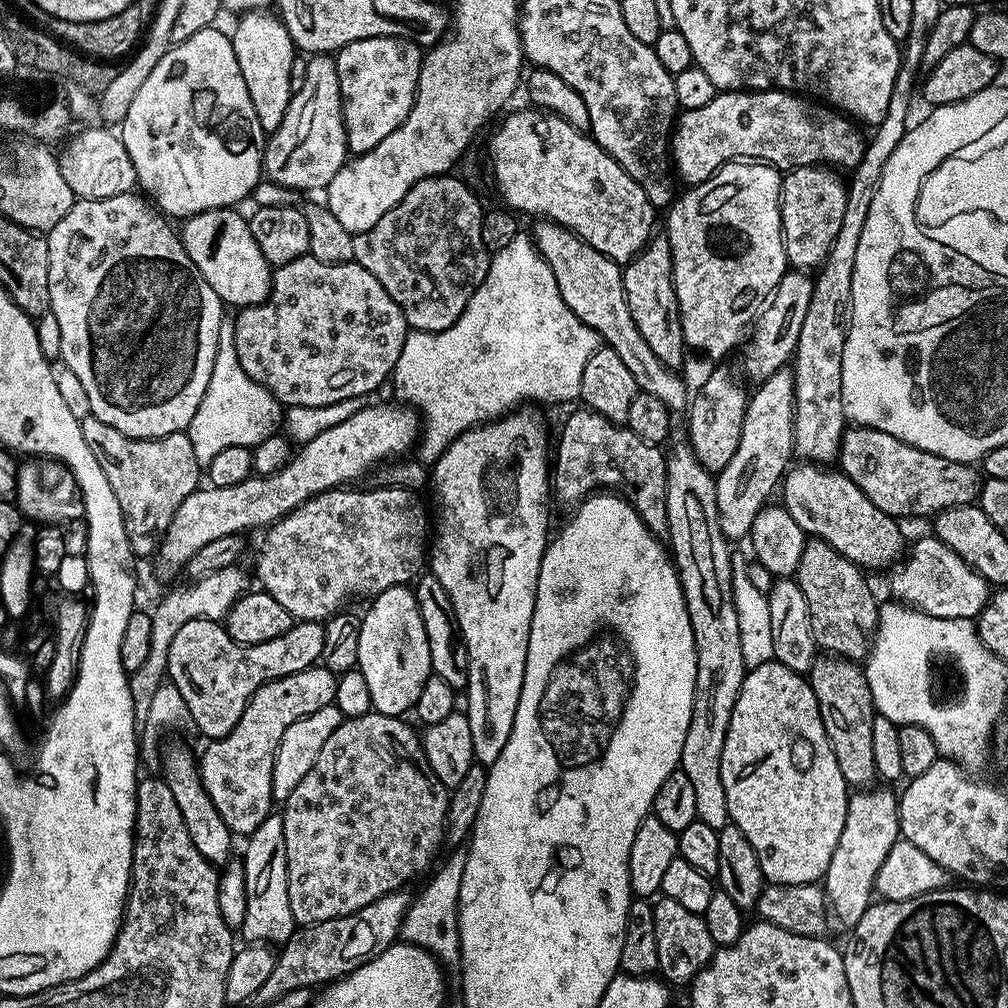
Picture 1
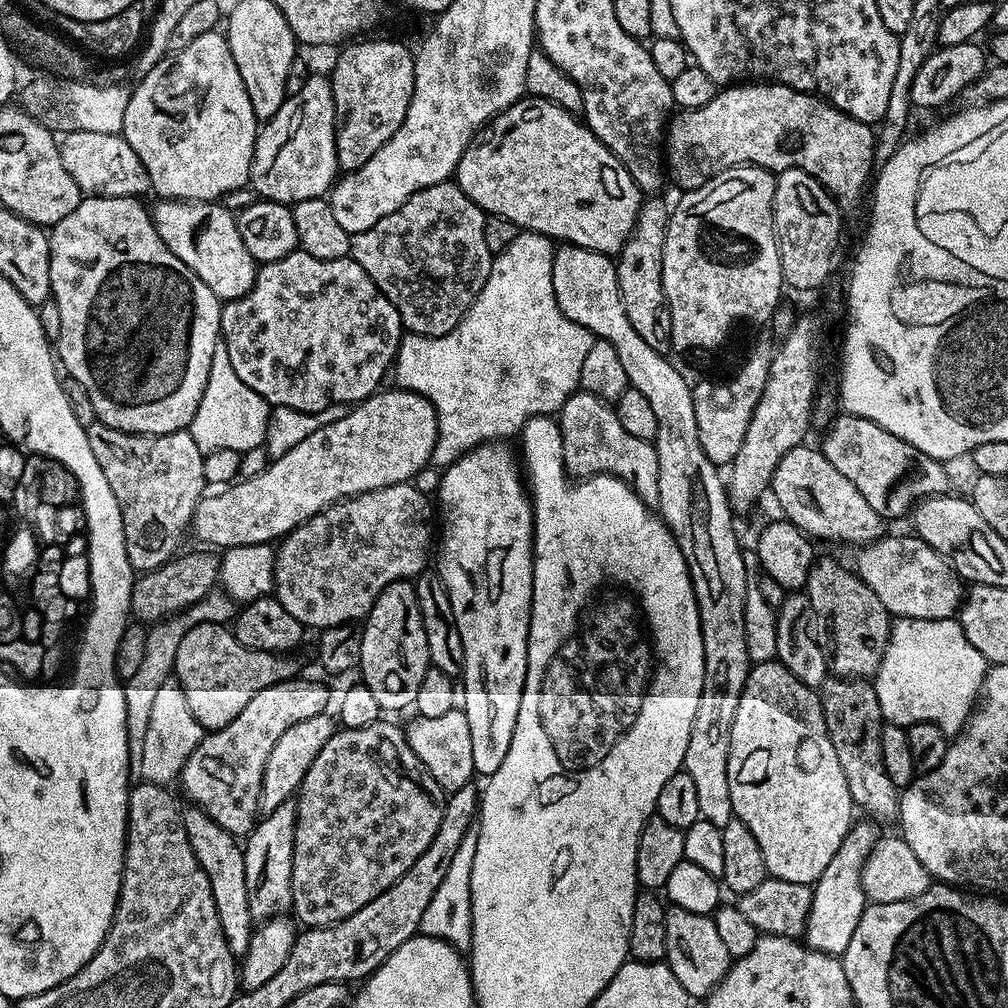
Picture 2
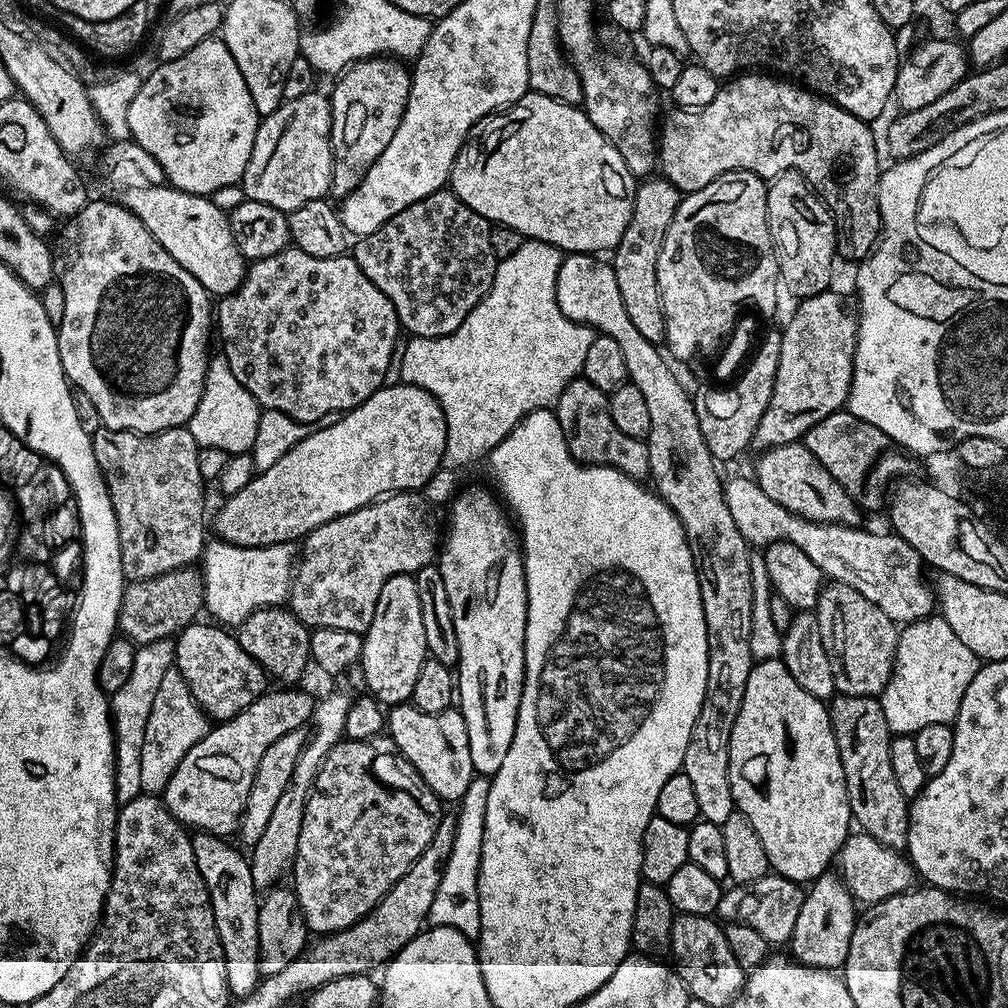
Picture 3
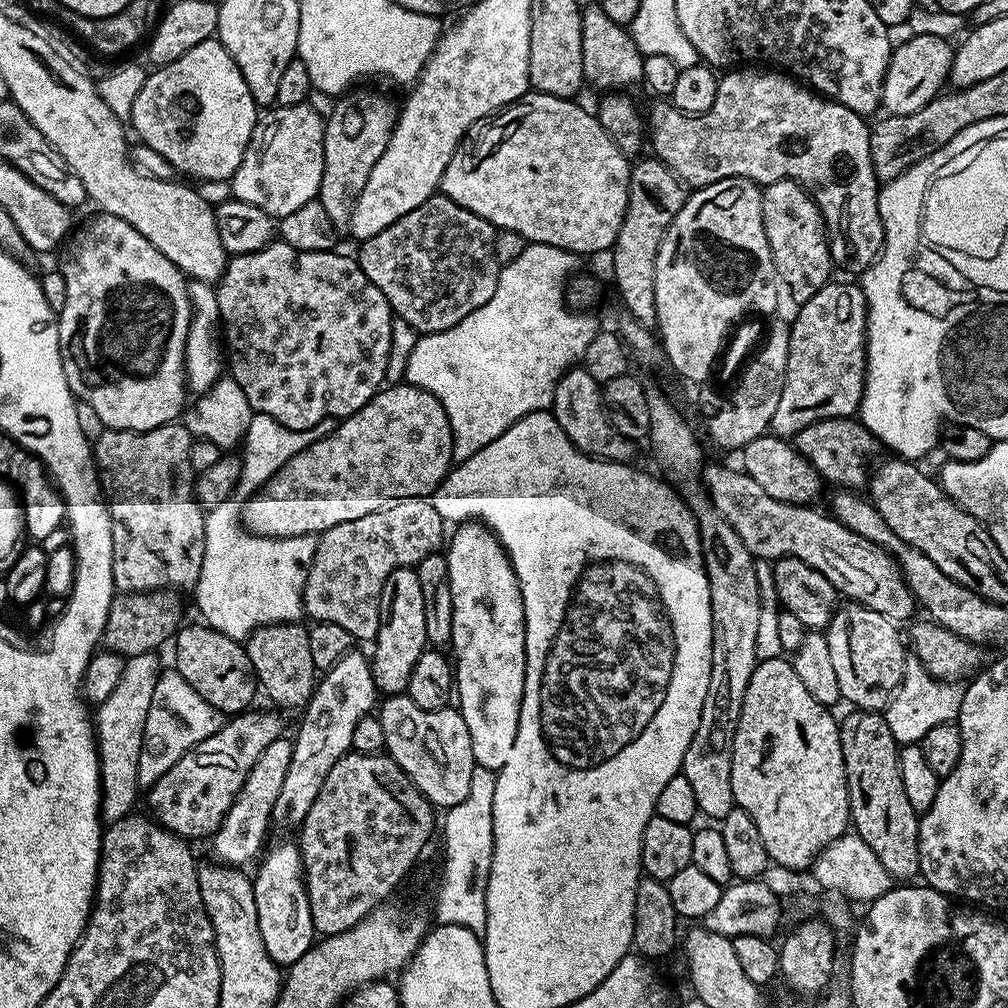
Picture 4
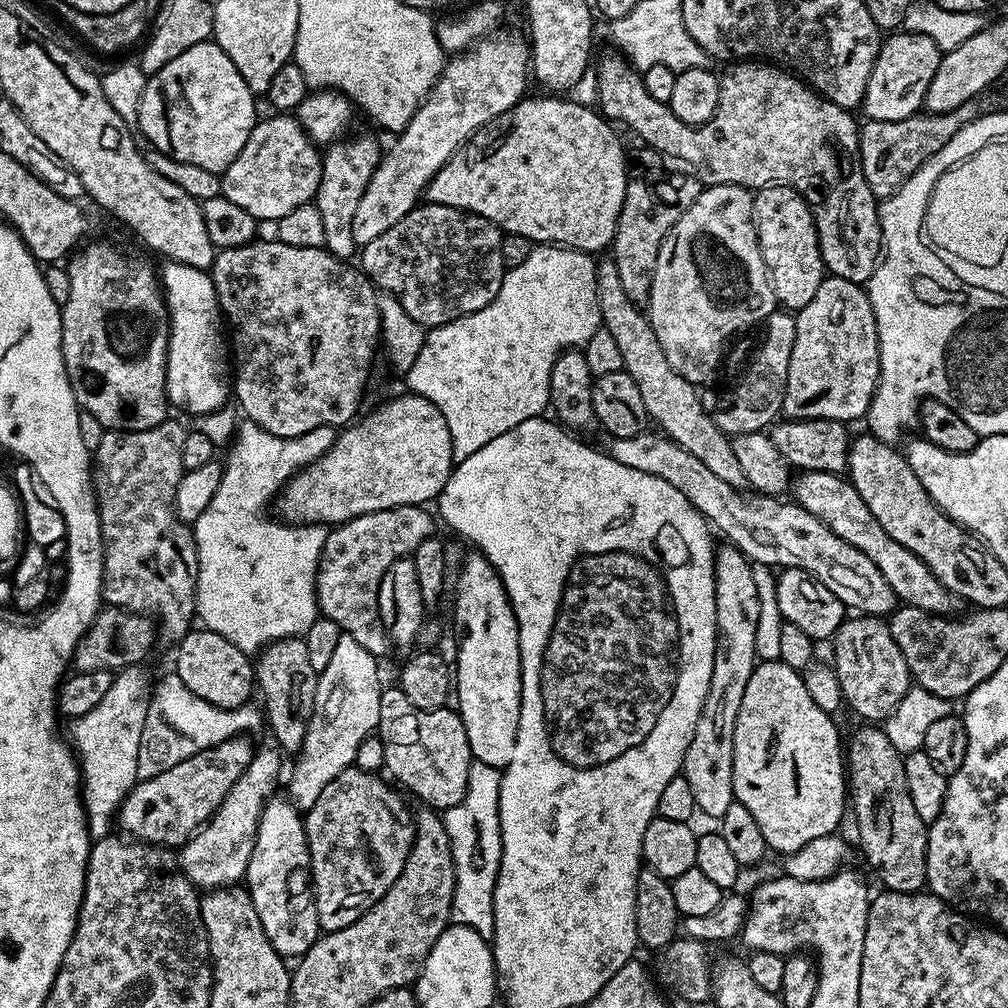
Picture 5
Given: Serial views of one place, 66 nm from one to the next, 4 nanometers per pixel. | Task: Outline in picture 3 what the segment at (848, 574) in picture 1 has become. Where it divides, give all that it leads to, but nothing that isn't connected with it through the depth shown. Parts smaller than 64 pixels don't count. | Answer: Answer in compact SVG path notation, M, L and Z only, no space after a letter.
M835 582L821 587L814 611L835 677L835 691L843 696L879 697L892 677L899 640L897 624L854 586Z

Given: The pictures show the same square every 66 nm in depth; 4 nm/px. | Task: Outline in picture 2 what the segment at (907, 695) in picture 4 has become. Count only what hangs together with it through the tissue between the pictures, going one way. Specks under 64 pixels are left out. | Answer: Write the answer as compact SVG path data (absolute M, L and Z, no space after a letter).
M955 619L938 620L934 640L926 640L932 628L920 626L918 620L895 621L897 626L916 626L912 632L914 640L888 640L884 657L874 677L874 687L882 714L893 724L905 726L922 722L936 724L942 731L956 734L968 723L972 709L978 703L984 676L990 667L988 660L966 638Z

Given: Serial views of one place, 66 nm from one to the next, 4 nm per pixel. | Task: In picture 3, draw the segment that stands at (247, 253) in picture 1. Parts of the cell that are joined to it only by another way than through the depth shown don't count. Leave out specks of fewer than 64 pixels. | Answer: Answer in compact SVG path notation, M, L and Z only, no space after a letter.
M171 186L129 187L122 197L125 208L130 209L146 230L213 297L228 296L244 281L246 261L244 255L234 246L234 234L230 234L228 212L214 206L211 198L195 196Z

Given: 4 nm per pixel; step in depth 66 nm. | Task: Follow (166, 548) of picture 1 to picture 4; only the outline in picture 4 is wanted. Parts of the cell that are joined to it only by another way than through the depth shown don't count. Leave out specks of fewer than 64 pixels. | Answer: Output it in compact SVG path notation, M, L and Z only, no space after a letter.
M407 382L399 383L377 392L374 399L362 406L362 410L343 417L333 432L294 454L294 458L287 460L282 470L273 474L260 491L251 493L247 497L249 500L243 501L240 514L240 523L245 530L255 536L270 538L316 536L334 526L342 526L342 522L354 522L354 518L362 518L395 501L415 496L431 497L454 464L450 418L446 418L446 410L434 394Z

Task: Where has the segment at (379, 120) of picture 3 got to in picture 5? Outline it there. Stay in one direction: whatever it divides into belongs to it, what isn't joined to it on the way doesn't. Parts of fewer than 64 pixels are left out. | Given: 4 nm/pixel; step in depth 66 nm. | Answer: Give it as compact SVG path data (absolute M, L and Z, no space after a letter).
M351 136L341 138L323 149L320 185L314 197L318 214L322 214L322 234L326 234L324 248L330 255L345 262L357 255L358 245L352 230L354 213L358 211L358 202L362 202L362 194L382 159L382 147L374 137Z

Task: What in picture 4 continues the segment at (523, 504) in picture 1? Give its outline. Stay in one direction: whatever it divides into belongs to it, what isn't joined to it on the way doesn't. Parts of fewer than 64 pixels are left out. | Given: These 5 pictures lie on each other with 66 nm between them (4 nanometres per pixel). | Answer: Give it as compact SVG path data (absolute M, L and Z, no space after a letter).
M465 522L455 529L456 533L452 536L446 544L446 555L448 557L448 565L450 566L450 598L454 602L454 626L452 627L452 643L450 645L451 651L456 651L454 655L454 692L458 697L458 711L462 714L462 718L466 722L466 730L470 730L470 746L474 746L474 758L477 765L482 768L490 768L493 770L499 770L502 766L506 766L506 762L510 759L510 753L514 746L514 738L518 734L518 722L520 721L520 702L524 696L524 675L526 674L526 630L524 629L524 607L522 606L522 596L520 594L520 583L516 580L516 574L512 571L512 562L504 555L504 547L500 544L500 539L493 534L490 528L485 528L483 524L479 522Z

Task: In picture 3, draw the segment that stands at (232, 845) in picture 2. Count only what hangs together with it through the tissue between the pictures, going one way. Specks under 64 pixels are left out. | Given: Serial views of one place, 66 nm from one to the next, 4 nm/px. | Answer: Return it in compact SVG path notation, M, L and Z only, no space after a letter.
M224 848L217 856L199 857L200 873L204 876L208 887L214 910L214 922L218 926L218 938L222 942L222 954L226 958L228 990L236 998L250 995L262 979L258 946L260 900L258 890L254 886L249 857L243 851L240 852Z

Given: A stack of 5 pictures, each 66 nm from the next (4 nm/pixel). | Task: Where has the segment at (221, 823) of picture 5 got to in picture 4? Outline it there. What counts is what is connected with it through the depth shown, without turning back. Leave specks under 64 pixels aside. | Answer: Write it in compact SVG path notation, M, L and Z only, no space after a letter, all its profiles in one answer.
M283 735L270 742L270 746L262 750L258 762L254 762L242 790L236 796L236 803L230 806L222 826L210 838L212 852L221 865L248 866L244 864L250 863L252 859L255 861L265 851L264 839L268 836L268 828L273 827L274 802L278 802L278 794L282 791L286 770L290 770L291 757L292 740L287 735Z

